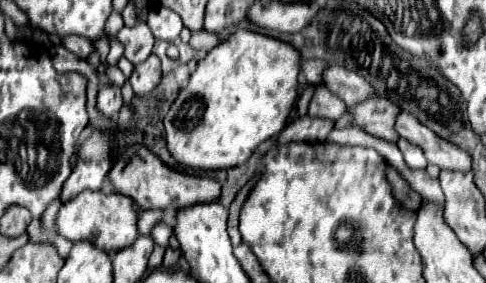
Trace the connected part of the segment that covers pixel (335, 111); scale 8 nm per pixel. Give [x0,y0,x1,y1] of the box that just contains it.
[309,83,347,121]

